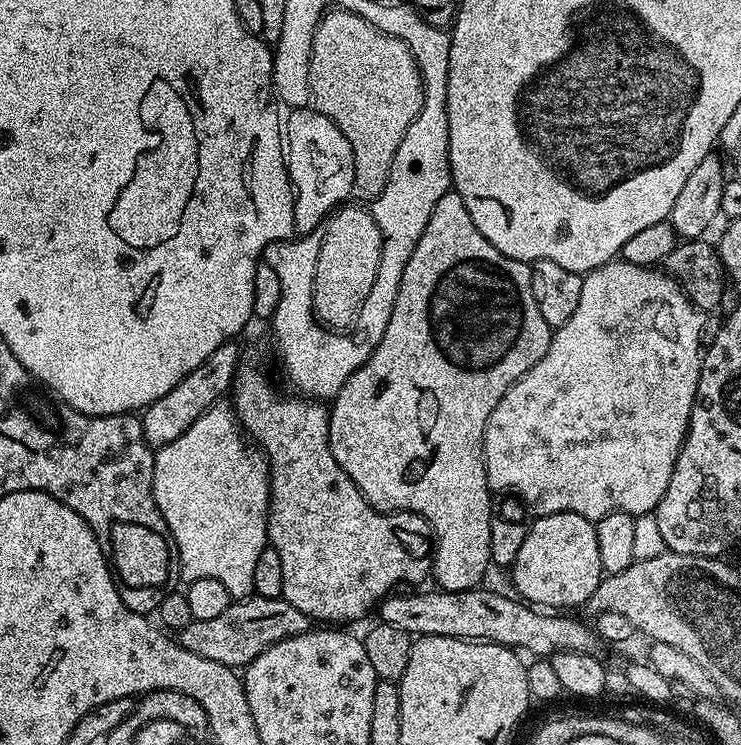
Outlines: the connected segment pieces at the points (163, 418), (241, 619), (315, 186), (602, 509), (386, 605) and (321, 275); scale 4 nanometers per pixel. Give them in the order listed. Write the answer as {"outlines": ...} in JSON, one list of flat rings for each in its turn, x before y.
{"outlines":[[[229,342,218,346,218,350,214,350,214,354,210,354,210,358,202,362,202,366,198,366,198,370,186,374,186,378,182,378,182,382,178,382,178,386,174,386,170,394,162,394,162,398,148,405,143,413,142,423,144,441,149,448,159,450,174,442,174,438,182,438,182,434,186,434,186,430,190,430,190,426,194,426,194,422,202,418,202,414,221,403,220,395,223,392,225,395,231,389,232,379,236,376,236,365,242,355,242,349,238,345,239,343]],[[253,594,247,598,237,599,223,614,218,614,218,618,209,618,206,622,192,619,185,628,179,630,178,643,186,650,190,650,190,654,202,654,202,658,210,658,210,662,222,662,227,668,240,670,270,646,291,636,313,631,313,628,314,621,306,614,302,614,302,610,294,610,294,606,290,606,290,602,283,598,275,600]],[[311,107,291,109,284,120,284,136,286,139,286,159,288,161,288,176,291,178,295,204,295,226,299,235,317,231,323,220,336,208,355,187,354,156,350,142,325,115]],[[617,258,608,261,608,263,598,266,593,272,587,273,582,282,582,295,578,297,578,307,574,310,574,314,570,314,570,318,558,329,555,329,550,342,550,350,546,350,546,354,542,358,542,362,538,362,526,374,522,374,522,378,518,378,518,382,514,382,514,386,510,386,510,390,506,390,506,394,502,398,502,402,498,402,498,406,494,406,494,410,488,419,488,425,484,431,484,469,488,475,488,487,500,494,511,494,513,497,519,498,529,509,533,508,533,513,549,516,550,514,558,514,559,512,573,512,574,514,582,514,590,521,601,520,606,518,606,514,611,512,625,512,631,516,647,516,655,513,657,506,662,502,662,494,666,494,666,486,670,486,670,474,674,474,674,462,678,462,678,454,680,447,684,445,684,439,688,433,688,423,690,422,690,414,694,406,694,398,698,390,698,378,700,377,700,362,702,359,702,344,700,348,700,331,704,328,705,317,699,308,688,298,688,293,682,287,681,281,676,277,668,275,663,270,657,270,655,267,643,268,642,266,634,266,630,262,626,262,623,258]],[[477,586,469,592,415,590,408,596,389,594,378,605,378,620,382,624,398,626,398,630,406,630,414,638,449,636,459,640,500,644,503,648,519,650,521,653,529,652,532,658,551,658,557,652,597,651,598,637,582,621,574,620,568,614,537,610,511,595,503,596,500,592,491,592,484,587]],[[346,207,333,211,320,232,316,277,312,287,312,311,321,325,329,324,332,328,346,327,365,311,378,274,380,248,384,244,376,217,367,207]]]}

